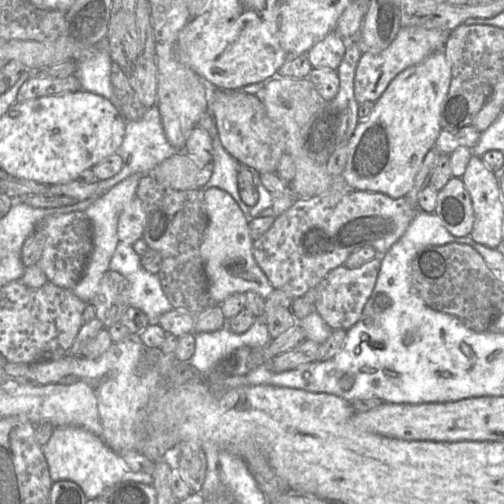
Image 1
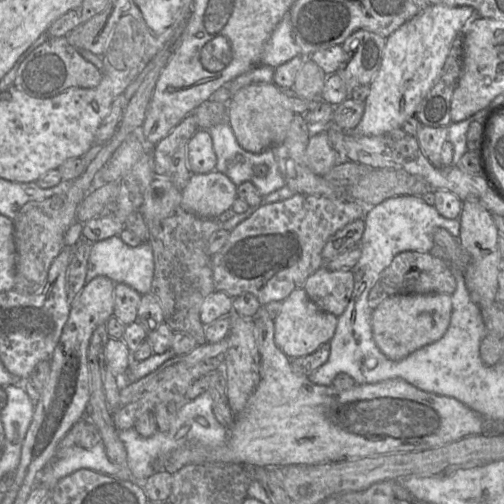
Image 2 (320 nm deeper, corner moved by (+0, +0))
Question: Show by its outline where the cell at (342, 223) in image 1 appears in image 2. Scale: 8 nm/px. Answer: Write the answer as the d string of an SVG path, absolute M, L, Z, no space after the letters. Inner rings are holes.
M295 193L290 198L260 204L228 235L224 246L211 255L214 288L235 298L242 293L253 294L261 306L271 301L282 302L292 291L303 287L306 279L324 265L322 250L330 236L348 223L364 218L367 207L355 200Z

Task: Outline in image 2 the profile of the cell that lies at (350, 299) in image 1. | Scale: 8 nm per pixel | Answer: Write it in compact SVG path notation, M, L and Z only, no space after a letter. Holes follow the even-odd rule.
M322 265L306 279L303 288L321 310L339 317L352 296L353 286L351 270L330 270Z

